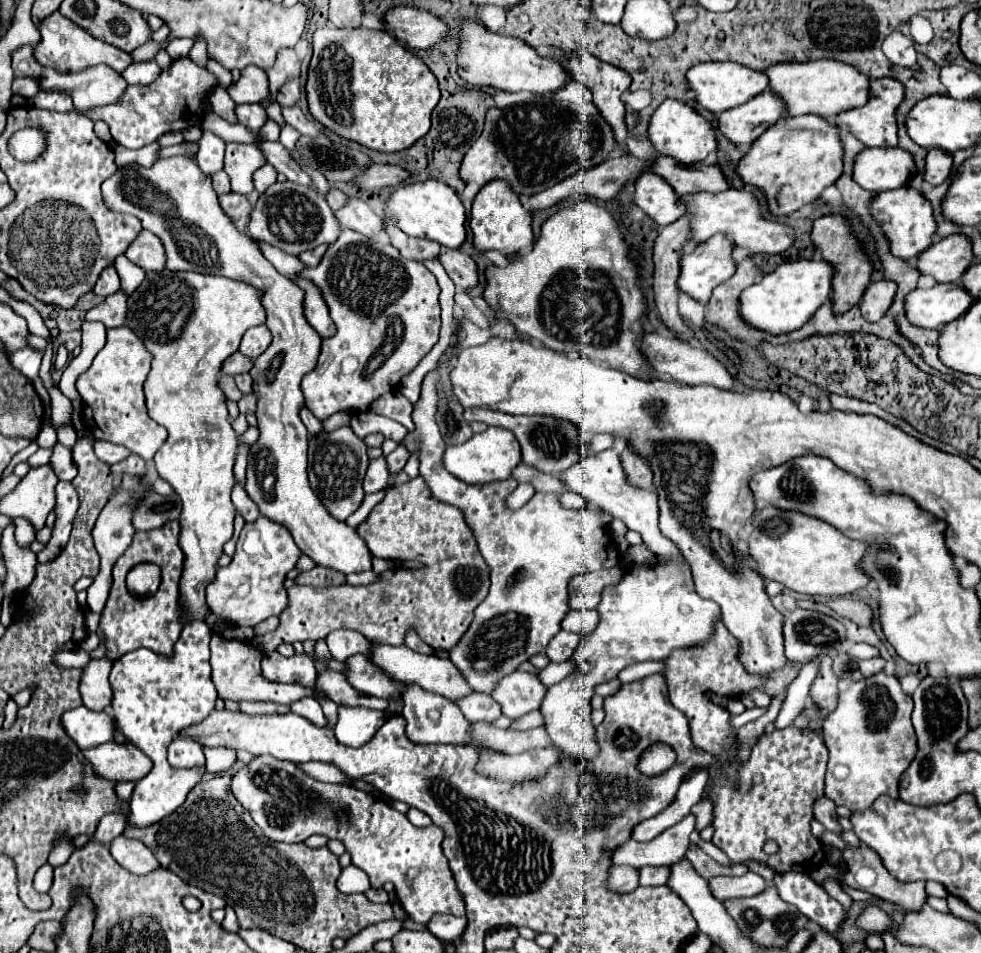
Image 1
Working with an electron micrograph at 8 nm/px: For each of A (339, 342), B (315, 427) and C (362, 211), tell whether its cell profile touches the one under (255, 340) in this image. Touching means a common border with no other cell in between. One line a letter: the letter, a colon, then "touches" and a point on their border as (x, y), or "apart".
A: apart
B: apart
C: apart

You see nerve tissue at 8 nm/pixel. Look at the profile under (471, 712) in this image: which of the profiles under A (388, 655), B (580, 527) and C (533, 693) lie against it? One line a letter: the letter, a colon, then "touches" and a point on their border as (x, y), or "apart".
A: touches (463, 696)
B: touches (481, 693)
C: touches (496, 702)

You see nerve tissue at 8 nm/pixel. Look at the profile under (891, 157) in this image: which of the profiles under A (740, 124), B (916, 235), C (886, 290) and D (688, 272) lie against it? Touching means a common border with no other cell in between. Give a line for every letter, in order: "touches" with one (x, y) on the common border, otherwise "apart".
A: apart
B: touches (890, 189)
C: apart
D: apart

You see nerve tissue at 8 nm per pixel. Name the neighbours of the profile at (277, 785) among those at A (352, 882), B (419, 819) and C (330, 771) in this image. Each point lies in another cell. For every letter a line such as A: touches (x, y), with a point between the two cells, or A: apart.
A: touches (364, 872)
B: touches (415, 824)
C: touches (320, 780)

